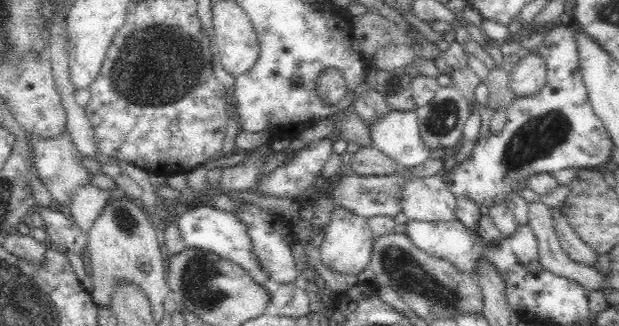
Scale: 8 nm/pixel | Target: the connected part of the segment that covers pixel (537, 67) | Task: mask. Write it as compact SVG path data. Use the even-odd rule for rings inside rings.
M530 51L509 73L509 86L517 97L532 95L544 87L548 67L542 55Z

